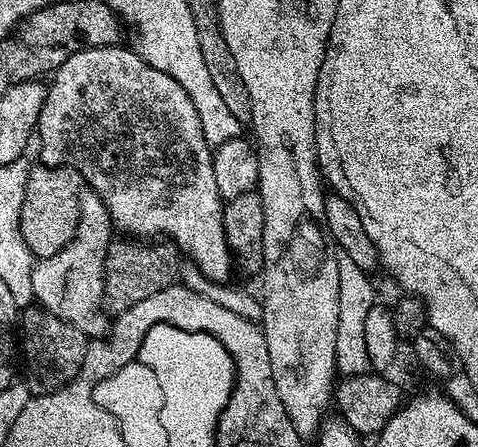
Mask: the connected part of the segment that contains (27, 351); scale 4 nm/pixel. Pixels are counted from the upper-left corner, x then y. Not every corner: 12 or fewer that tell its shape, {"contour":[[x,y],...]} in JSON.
{"contour":[[45,307],[18,315],[18,351],[32,395],[82,369],[88,336]]}

